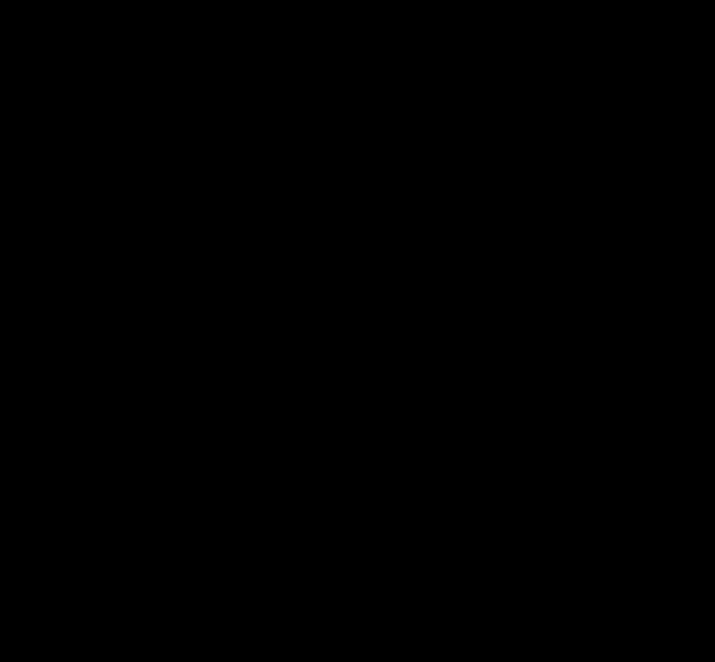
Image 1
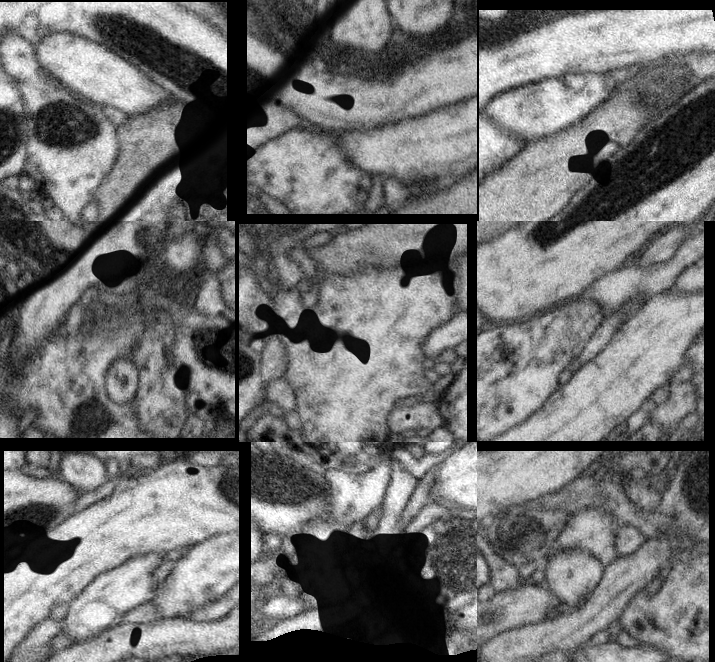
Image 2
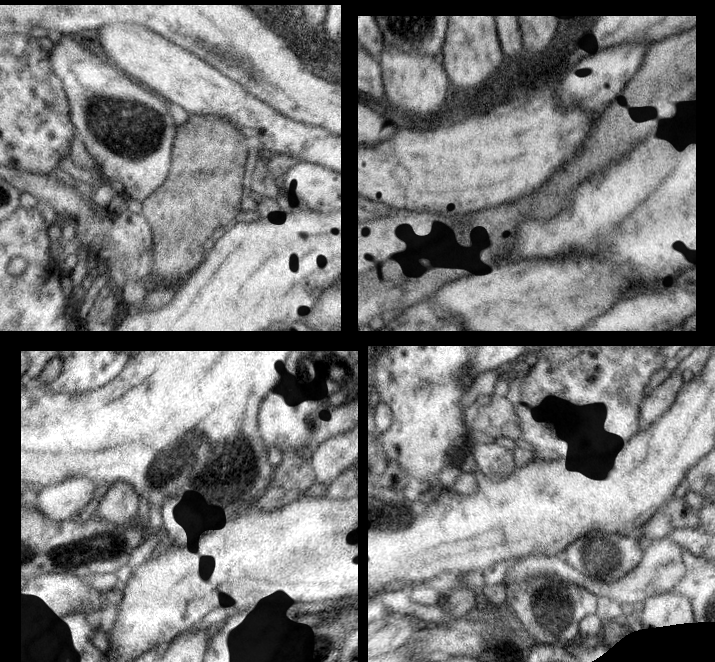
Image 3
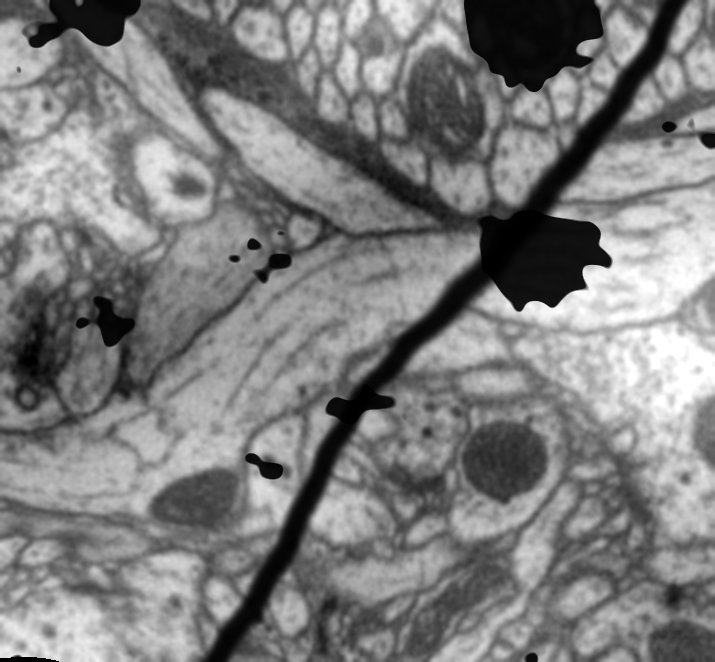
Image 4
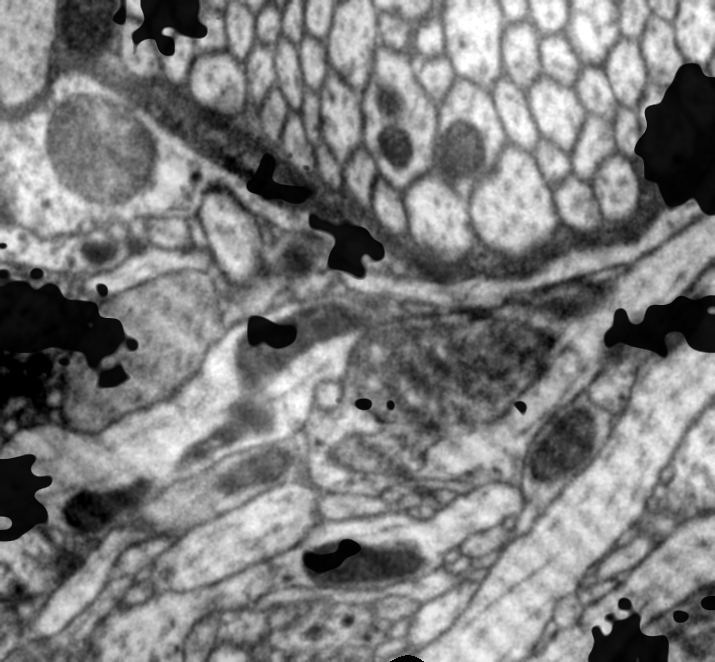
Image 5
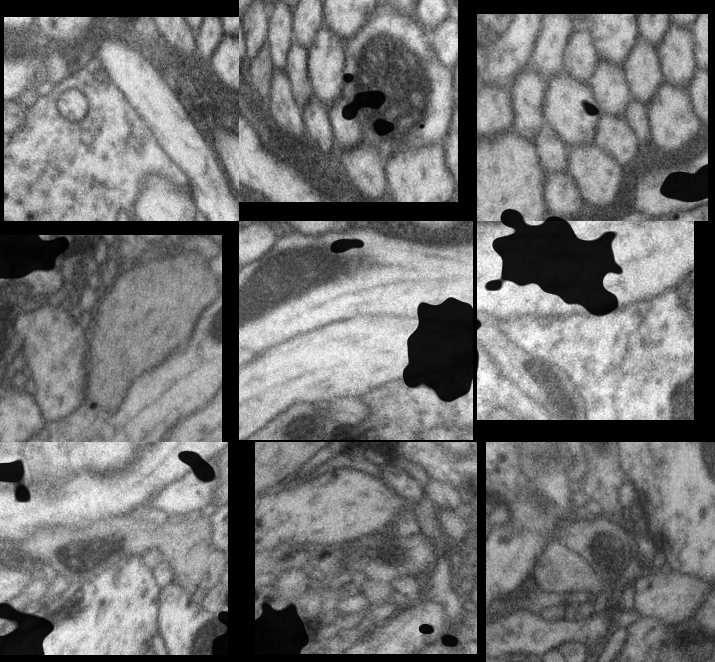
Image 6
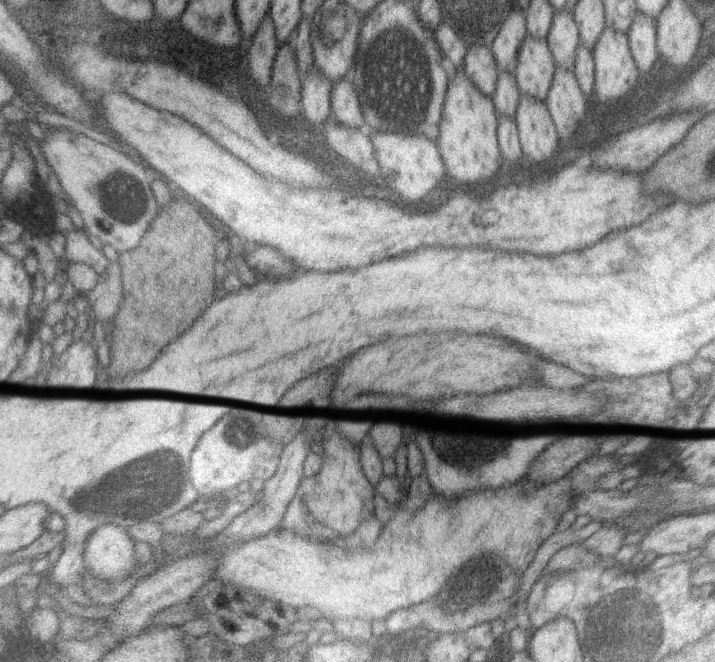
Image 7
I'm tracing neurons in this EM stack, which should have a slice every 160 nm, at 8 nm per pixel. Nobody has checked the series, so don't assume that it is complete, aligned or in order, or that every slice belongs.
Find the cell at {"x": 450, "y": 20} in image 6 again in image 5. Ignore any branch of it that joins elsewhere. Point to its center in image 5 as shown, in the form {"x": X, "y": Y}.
{"x": 437, "y": 74}

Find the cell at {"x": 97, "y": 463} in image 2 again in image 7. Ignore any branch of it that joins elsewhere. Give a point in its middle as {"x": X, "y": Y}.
{"x": 110, "y": 555}

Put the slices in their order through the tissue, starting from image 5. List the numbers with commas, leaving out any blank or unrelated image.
5, 6, 4, 7, 3, 2

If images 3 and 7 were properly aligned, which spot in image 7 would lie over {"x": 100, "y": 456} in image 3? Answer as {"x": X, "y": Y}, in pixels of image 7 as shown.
{"x": 29, "y": 465}

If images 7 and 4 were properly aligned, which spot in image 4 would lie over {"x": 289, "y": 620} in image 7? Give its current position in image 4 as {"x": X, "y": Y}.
{"x": 304, "y": 621}

